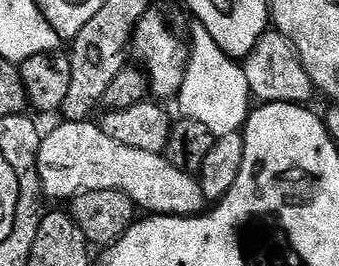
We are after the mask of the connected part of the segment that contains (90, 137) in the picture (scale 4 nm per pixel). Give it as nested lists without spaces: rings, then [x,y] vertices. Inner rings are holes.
[[[65,120],[57,129],[43,134],[38,151],[36,170],[40,176],[40,185],[44,188],[45,198],[67,202],[79,193],[90,191],[119,191],[132,200],[133,205],[152,215],[165,217],[195,217],[203,214],[206,200],[199,180],[191,172],[172,166],[167,157],[150,151],[138,151],[138,147],[126,147],[126,143],[118,143],[118,139],[110,139],[95,120],[82,122]]]

